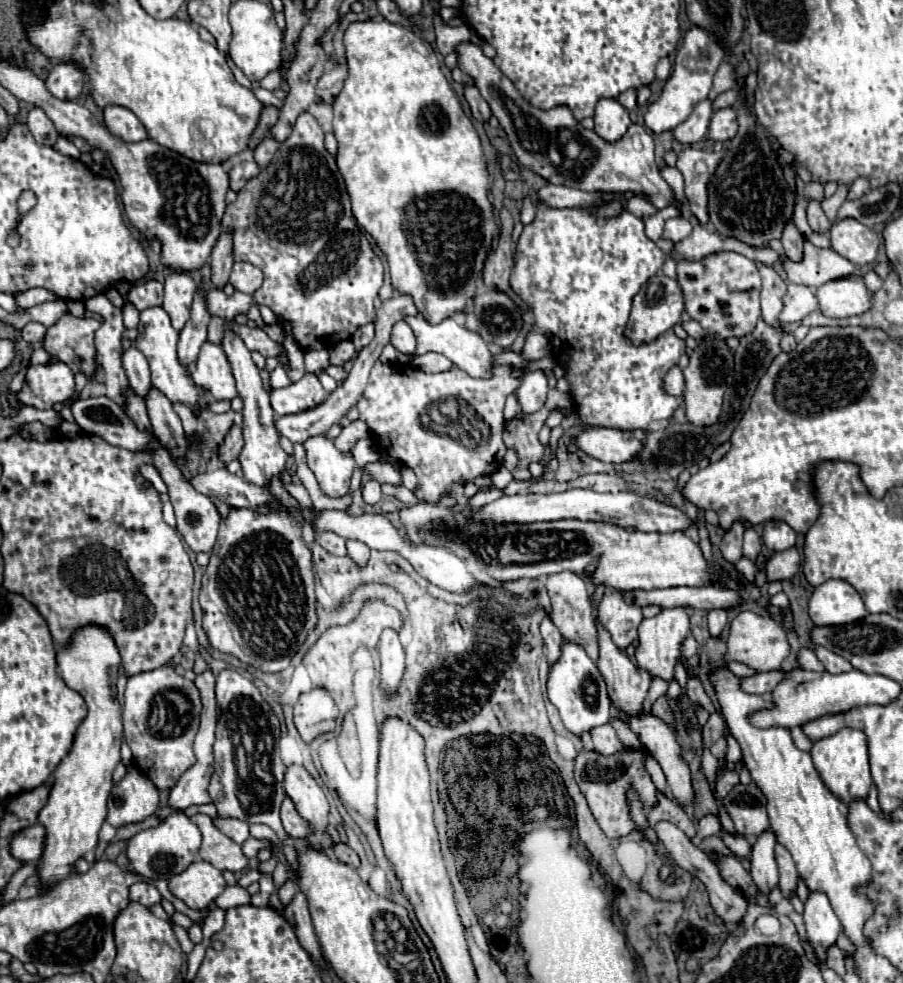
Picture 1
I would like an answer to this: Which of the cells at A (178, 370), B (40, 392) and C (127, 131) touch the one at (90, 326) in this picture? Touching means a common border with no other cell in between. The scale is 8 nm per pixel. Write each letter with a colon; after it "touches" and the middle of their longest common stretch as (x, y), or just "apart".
A: apart
B: touches (64, 364)
C: apart

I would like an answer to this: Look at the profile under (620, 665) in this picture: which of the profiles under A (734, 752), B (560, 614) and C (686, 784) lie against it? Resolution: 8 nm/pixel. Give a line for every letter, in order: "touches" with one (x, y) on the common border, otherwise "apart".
A: apart
B: touches (597, 638)
C: touches (633, 712)

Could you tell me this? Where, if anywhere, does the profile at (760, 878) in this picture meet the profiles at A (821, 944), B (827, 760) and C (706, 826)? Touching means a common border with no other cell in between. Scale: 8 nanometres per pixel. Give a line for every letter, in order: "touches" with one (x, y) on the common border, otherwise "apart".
A: apart
B: apart
C: apart

